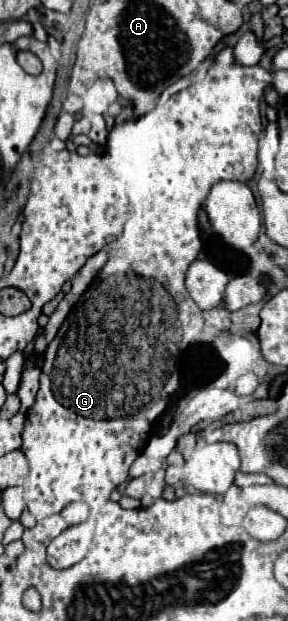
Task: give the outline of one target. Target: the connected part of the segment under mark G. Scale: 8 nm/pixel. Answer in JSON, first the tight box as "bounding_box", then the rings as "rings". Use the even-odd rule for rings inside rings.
{"bounding_box":[21,48,271,518],"rings":[[[225,48],[213,62],[211,70],[207,72],[207,76],[203,80],[199,80],[197,84],[181,90],[169,104],[157,108],[157,114],[153,118],[153,112],[147,114],[145,118],[133,118],[125,124],[117,124],[107,140],[105,152],[101,154],[103,160],[107,162],[107,172],[111,172],[111,178],[117,176],[119,182],[125,188],[125,194],[129,196],[129,216],[126,221],[122,234],[117,240],[117,244],[121,248],[113,248],[111,250],[111,258],[107,262],[107,266],[97,274],[97,278],[93,280],[93,284],[87,288],[87,292],[79,298],[77,306],[73,308],[71,316],[73,318],[65,318],[65,322],[61,324],[57,336],[53,338],[53,342],[47,346],[45,354],[43,354],[43,362],[41,362],[41,388],[37,392],[35,404],[27,410],[25,414],[25,422],[23,422],[23,444],[21,450],[29,462],[29,476],[23,484],[23,500],[27,504],[27,510],[31,514],[35,514],[37,518],[45,518],[51,514],[61,512],[61,508],[65,508],[69,502],[87,502],[89,506],[95,506],[97,502],[103,504],[109,500],[109,494],[127,480],[129,476],[129,466],[133,464],[133,460],[139,456],[141,448],[147,444],[149,440],[149,432],[151,432],[151,424],[153,420],[167,408],[169,404],[169,396],[171,392],[161,392],[167,378],[163,378],[163,372],[167,368],[167,360],[163,360],[163,356],[151,356],[151,352],[171,344],[177,350],[185,350],[189,344],[195,342],[197,334],[203,330],[203,316],[199,306],[187,296],[185,290],[185,272],[191,264],[191,260],[197,260],[197,254],[201,252],[201,238],[199,238],[199,228],[197,228],[197,214],[199,208],[211,188],[211,184],[219,182],[219,180],[237,180],[237,182],[247,182],[255,176],[257,172],[257,153],[259,134],[263,131],[261,122],[261,114],[259,103],[264,96],[265,88],[271,84],[271,72],[267,72],[261,66],[237,66],[233,62],[233,52],[231,48]]]}

